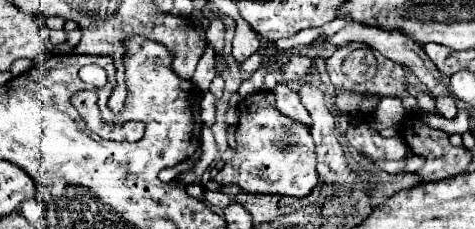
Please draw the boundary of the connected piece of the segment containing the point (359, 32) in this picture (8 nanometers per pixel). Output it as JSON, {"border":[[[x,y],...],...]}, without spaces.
{"border":[[[348,23],[348,25],[346,25],[344,29],[340,29],[336,35],[332,35],[332,37],[318,37],[318,39],[314,39],[308,47],[316,47],[316,45],[320,45],[320,43],[330,43],[330,45],[334,45],[334,47],[340,47],[340,45],[348,45],[348,43],[354,43],[354,41],[356,41],[356,43],[362,43],[362,45],[368,45],[370,49],[380,51],[384,57],[392,59],[394,63],[400,63],[400,65],[408,67],[408,69],[428,87],[428,91],[436,97],[436,113],[442,115],[444,119],[454,119],[454,117],[456,117],[458,107],[456,107],[456,101],[452,99],[454,95],[452,95],[452,93],[448,91],[448,87],[442,83],[436,65],[426,57],[426,53],[422,51],[422,47],[420,47],[418,43],[414,43],[410,37],[406,37],[406,35],[402,35],[402,33],[398,33],[398,31],[384,31],[384,29],[360,25],[360,23]]]}

